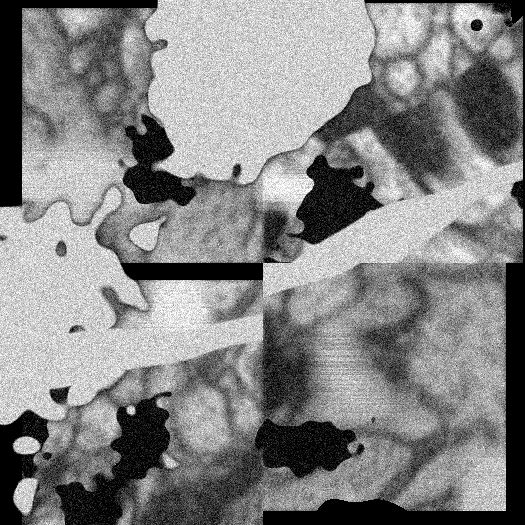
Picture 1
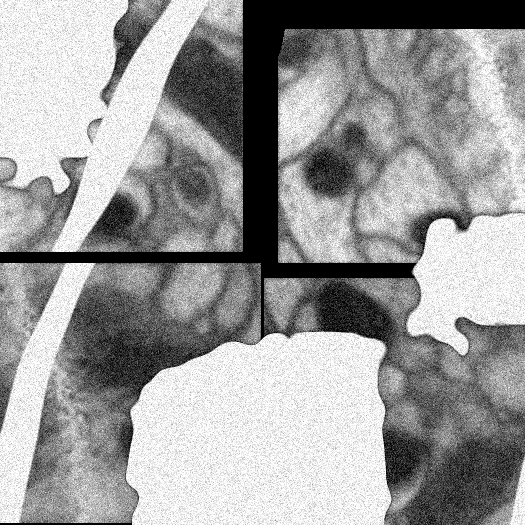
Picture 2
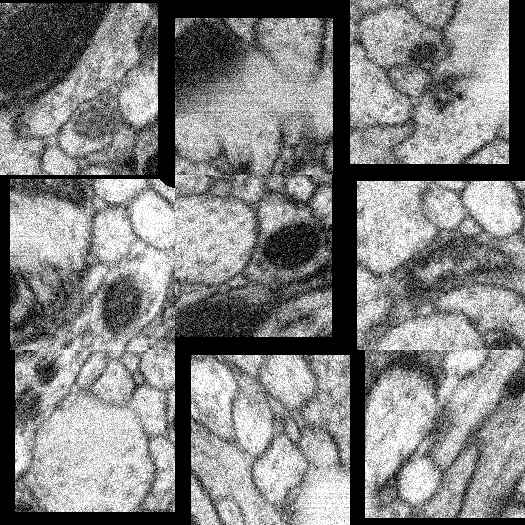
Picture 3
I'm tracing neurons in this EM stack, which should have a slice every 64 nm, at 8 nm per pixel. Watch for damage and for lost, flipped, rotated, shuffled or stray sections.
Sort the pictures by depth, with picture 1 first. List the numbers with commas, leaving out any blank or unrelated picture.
1, 2, 3

